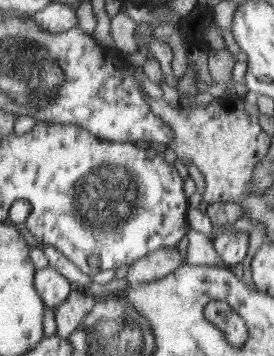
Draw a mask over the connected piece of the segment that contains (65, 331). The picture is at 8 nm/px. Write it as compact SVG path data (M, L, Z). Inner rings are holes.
M76 289L54 311L58 336L66 339L76 332L82 324L82 319L93 309L96 304L94 296L86 295L81 289Z

